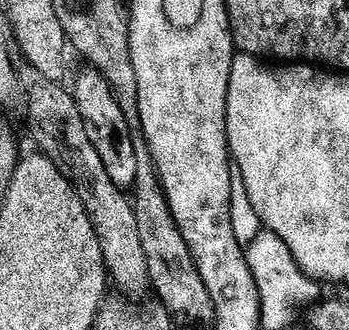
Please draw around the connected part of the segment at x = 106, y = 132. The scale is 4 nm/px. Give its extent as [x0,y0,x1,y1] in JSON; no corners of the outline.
[71,69,139,193]

